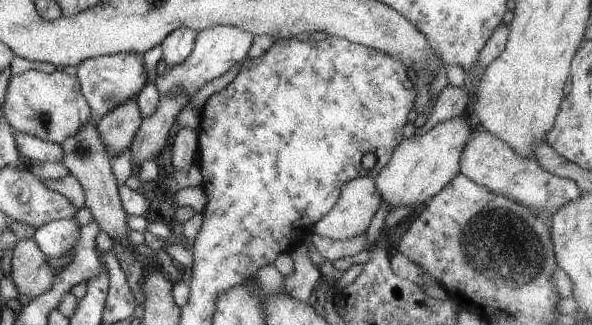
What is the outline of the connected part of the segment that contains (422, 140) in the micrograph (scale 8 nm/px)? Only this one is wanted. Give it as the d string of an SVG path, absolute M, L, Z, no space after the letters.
M458 116L435 125L435 127L431 128L424 135L415 134L408 138L404 137L403 141L400 141L400 144L395 148L387 165L374 178L382 201L385 201L391 209L401 206L409 208L415 204L423 207L427 204L429 199L436 193L439 193L439 190L443 189L443 186L447 185L447 182L451 181L451 178L460 172L460 159L463 155L464 145L468 142L475 129L475 127L471 128L469 124L462 116Z

